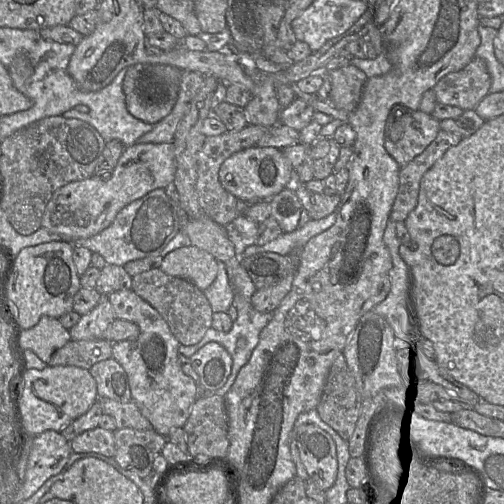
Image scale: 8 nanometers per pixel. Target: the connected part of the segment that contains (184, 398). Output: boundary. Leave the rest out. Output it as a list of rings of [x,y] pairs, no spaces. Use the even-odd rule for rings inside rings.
[[[119,290],[109,294],[108,300],[112,305],[117,319],[134,322],[139,326],[140,334],[136,340],[124,340],[112,344],[112,358],[124,368],[134,403],[142,415],[149,420],[153,429],[167,437],[175,428],[184,428],[194,402],[198,399],[198,384],[186,376],[179,365],[179,342],[172,334],[168,324],[148,302],[134,293],[133,290]]]

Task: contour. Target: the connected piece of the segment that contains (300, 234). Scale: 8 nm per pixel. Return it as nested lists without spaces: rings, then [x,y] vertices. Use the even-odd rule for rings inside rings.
[[[336,211],[320,220],[310,219],[300,229],[289,233],[282,233],[279,237],[265,245],[259,246],[254,244],[248,246],[244,250],[243,257],[262,252],[276,253],[282,256],[298,253],[312,237],[329,229],[335,221]]]

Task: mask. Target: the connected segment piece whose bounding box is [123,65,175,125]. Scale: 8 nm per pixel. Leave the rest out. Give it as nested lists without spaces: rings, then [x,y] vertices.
[[[133,65],[126,69],[123,92],[127,111],[136,119],[156,125],[172,110],[173,99],[152,100],[139,86],[145,65]]]

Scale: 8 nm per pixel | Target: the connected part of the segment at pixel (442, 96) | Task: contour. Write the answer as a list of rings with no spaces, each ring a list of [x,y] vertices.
[[[474,57],[464,68],[442,77],[432,88],[441,104],[472,110],[490,93],[491,76],[484,60]]]

